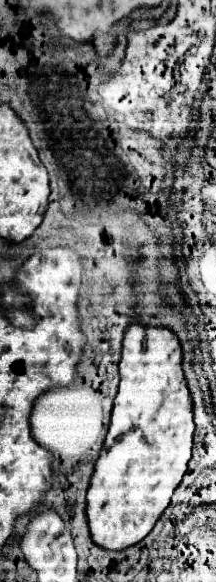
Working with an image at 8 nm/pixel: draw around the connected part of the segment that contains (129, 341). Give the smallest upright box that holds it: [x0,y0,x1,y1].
[86,323,194,551]

